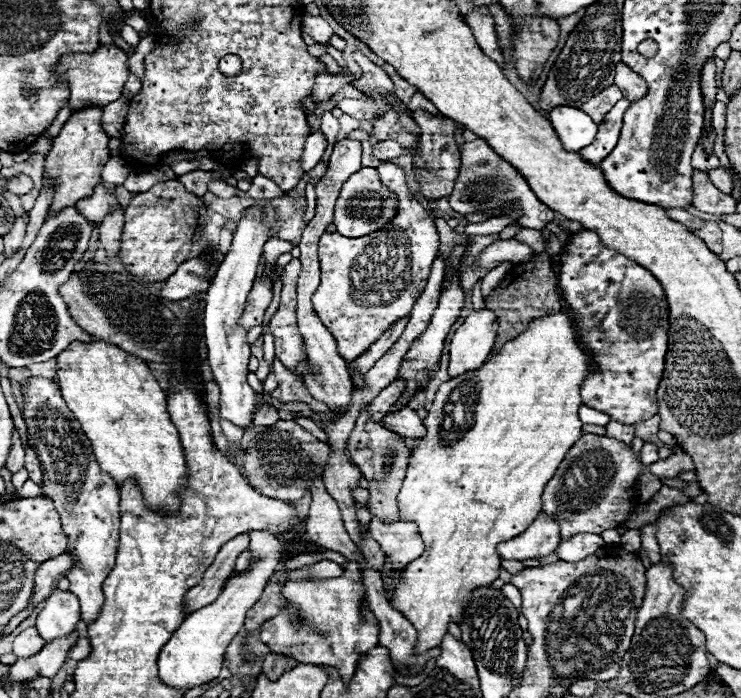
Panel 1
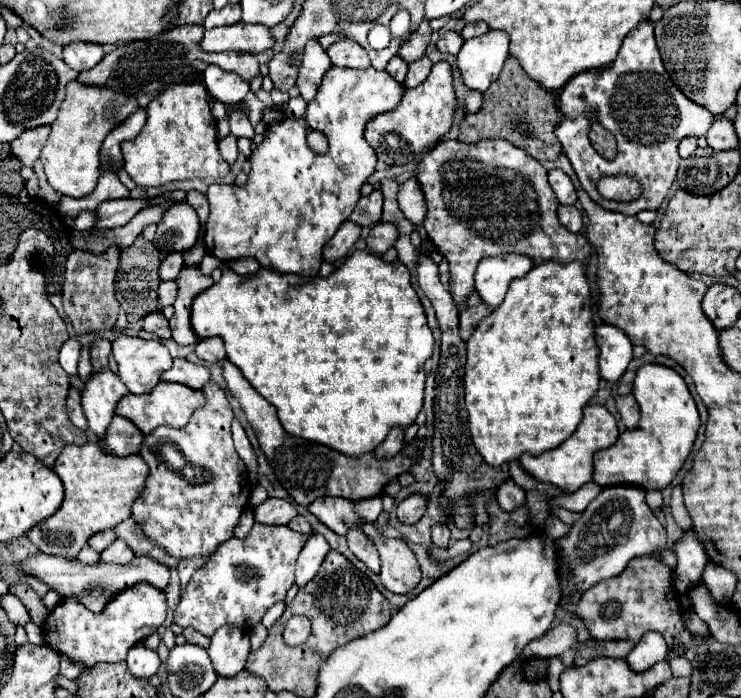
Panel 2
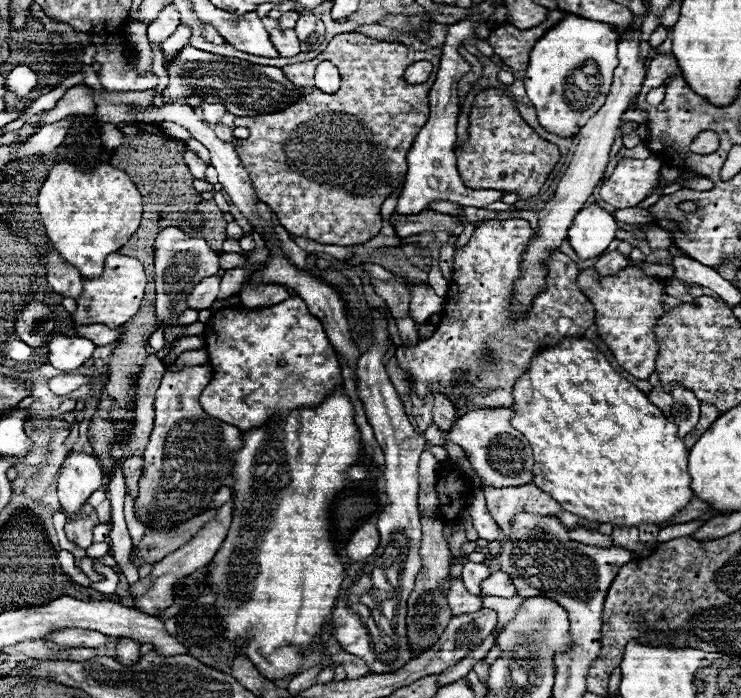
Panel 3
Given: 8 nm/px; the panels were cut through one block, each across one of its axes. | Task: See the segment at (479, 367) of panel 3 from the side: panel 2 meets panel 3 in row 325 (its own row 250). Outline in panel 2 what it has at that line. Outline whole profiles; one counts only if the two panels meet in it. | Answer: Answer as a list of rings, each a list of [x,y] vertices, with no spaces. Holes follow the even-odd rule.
[[[442,140],[434,150],[430,150],[430,152],[424,154],[422,162],[420,162],[418,168],[416,168],[416,178],[418,178],[420,186],[422,186],[422,192],[424,192],[424,198],[426,198],[426,204],[428,204],[428,214],[426,214],[424,228],[426,228],[428,236],[430,236],[430,240],[434,242],[434,246],[438,248],[438,252],[450,262],[450,294],[452,294],[452,298],[454,298],[454,302],[456,302],[456,306],[458,306],[460,310],[466,308],[466,300],[468,300],[468,296],[474,292],[474,272],[476,272],[478,262],[480,262],[482,258],[486,258],[486,256],[508,254],[508,252],[512,250],[512,252],[530,256],[530,258],[534,260],[534,264],[544,264],[544,262],[550,262],[550,260],[554,260],[554,262],[574,262],[574,260],[578,260],[582,266],[588,266],[588,264],[590,264],[592,248],[590,248],[588,240],[586,240],[582,234],[572,234],[572,232],[568,232],[568,230],[560,224],[560,220],[558,220],[558,212],[556,212],[556,210],[558,210],[560,202],[556,202],[556,194],[552,194],[552,188],[550,188],[550,184],[548,184],[548,180],[546,180],[546,168],[544,168],[538,160],[530,158],[530,156],[528,156],[524,150],[520,150],[518,146],[512,146],[508,140],[480,140],[480,142],[476,142],[476,144],[466,144],[466,142],[460,142],[460,140]],[[562,244],[564,244],[564,258],[558,256],[558,250],[560,250]]]

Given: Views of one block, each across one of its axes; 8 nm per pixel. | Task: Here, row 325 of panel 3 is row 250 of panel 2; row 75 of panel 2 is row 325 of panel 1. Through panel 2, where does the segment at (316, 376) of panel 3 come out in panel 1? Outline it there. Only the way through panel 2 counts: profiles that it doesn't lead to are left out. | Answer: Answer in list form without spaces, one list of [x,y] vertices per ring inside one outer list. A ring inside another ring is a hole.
[[[382,160],[378,174],[380,180],[398,194],[396,220],[386,224],[380,232],[356,240],[344,238],[338,232],[326,232],[318,242],[322,282],[312,296],[312,302],[324,326],[336,338],[338,352],[344,360],[364,354],[392,322],[410,314],[430,276],[430,266],[440,246],[430,214],[416,196],[408,192],[406,172],[400,166]]]

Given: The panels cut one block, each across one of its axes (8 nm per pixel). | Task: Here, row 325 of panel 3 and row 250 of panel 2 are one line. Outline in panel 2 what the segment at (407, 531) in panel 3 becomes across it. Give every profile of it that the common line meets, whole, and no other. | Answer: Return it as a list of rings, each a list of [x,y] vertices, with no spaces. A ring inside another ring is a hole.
[[[380,222],[380,224],[376,224],[376,226],[370,230],[370,234],[368,234],[368,238],[366,238],[366,244],[368,244],[368,248],[370,248],[374,254],[382,256],[388,248],[394,246],[396,238],[398,238],[396,226],[394,226],[394,224],[388,224],[388,222]]]

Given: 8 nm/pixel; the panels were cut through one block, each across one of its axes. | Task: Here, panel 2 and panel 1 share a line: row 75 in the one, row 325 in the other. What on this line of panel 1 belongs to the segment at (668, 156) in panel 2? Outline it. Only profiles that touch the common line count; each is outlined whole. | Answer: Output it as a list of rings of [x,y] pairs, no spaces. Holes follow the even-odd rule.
[[[591,230],[572,234],[570,242],[560,254],[560,294],[574,312],[578,336],[594,360],[592,376],[584,380],[580,394],[586,406],[608,412],[612,420],[622,424],[636,424],[648,420],[658,412],[656,388],[664,370],[664,356],[668,348],[668,302],[660,282],[640,264],[602,246],[599,236]]]

